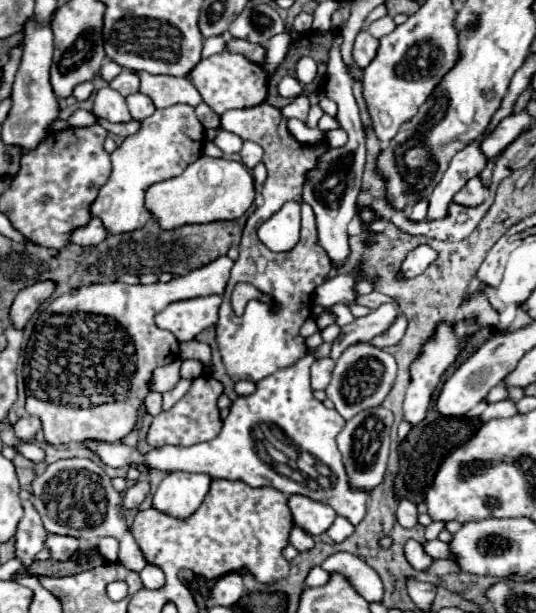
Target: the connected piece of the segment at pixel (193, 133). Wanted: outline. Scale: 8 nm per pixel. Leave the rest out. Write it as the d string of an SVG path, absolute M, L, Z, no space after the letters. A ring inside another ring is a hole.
M174 104L156 110L150 118L142 120L140 130L124 138L124 142L110 154L112 174L100 188L98 198L90 208L92 216L98 216L110 234L142 228L148 220L152 220L152 212L148 212L144 204L146 190L156 182L178 176L188 164L192 164L192 160L198 160L206 140L204 132L206 128L196 118L194 108L186 104Z

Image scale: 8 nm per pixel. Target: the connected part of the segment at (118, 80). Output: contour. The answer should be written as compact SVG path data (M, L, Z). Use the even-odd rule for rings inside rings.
M122 70L120 76L116 76L110 86L114 90L118 90L122 96L128 96L128 94L134 94L138 92L138 86L140 86L140 80L138 80L138 74L136 72L130 72L130 70Z

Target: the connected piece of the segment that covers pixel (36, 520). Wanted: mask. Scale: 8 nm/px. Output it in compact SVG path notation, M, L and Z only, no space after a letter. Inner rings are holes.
M32 502L24 504L24 518L16 528L16 558L28 568L32 566L36 554L40 552L40 544L44 544L44 534L48 534L42 526L40 514L34 510Z

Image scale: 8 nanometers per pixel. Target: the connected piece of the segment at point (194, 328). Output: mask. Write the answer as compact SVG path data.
M206 296L172 302L156 314L156 326L170 330L178 342L194 340L198 332L216 324L220 300L220 296Z

